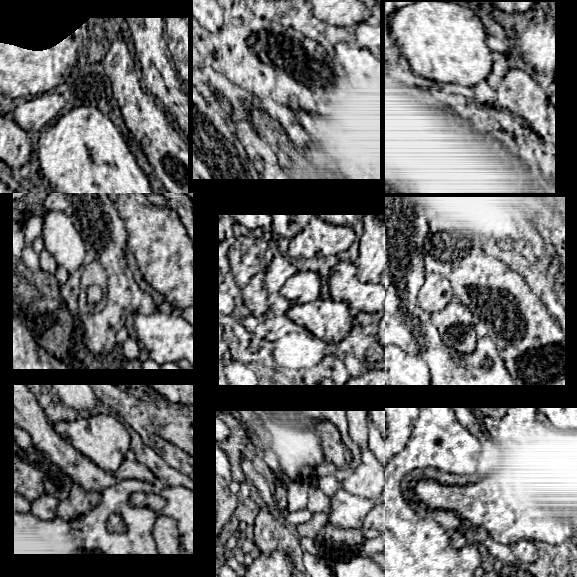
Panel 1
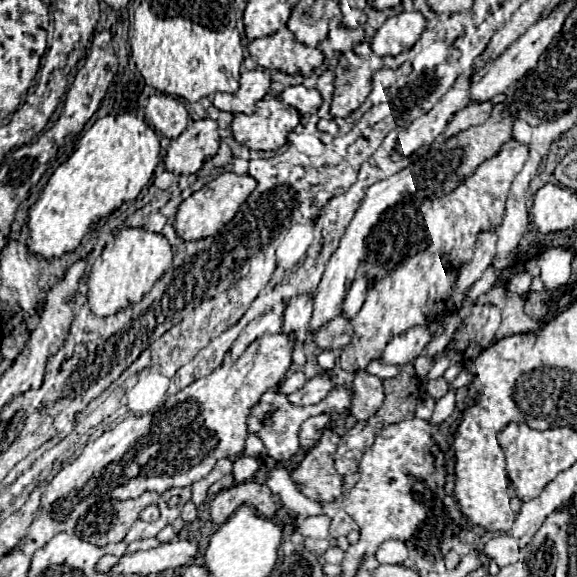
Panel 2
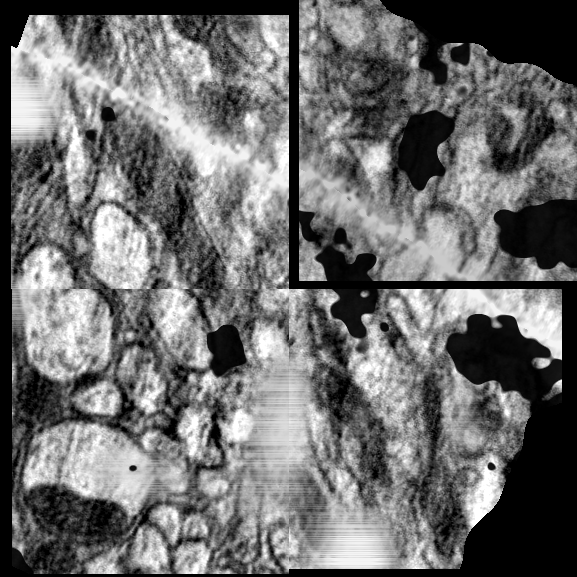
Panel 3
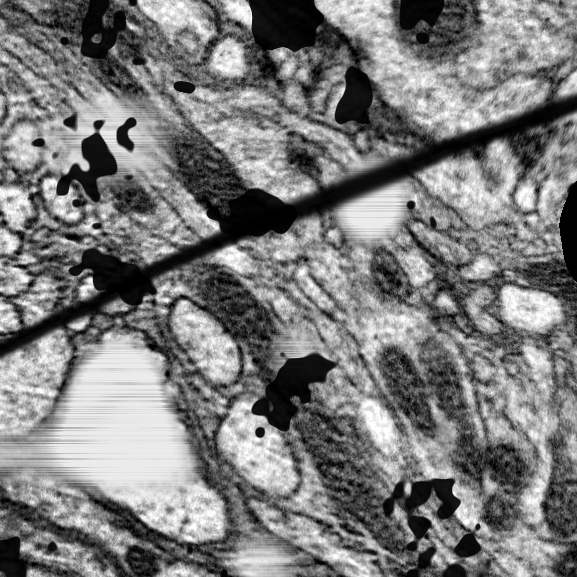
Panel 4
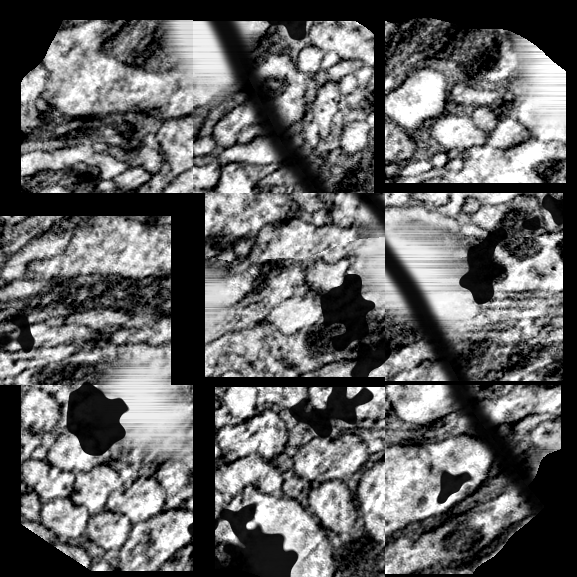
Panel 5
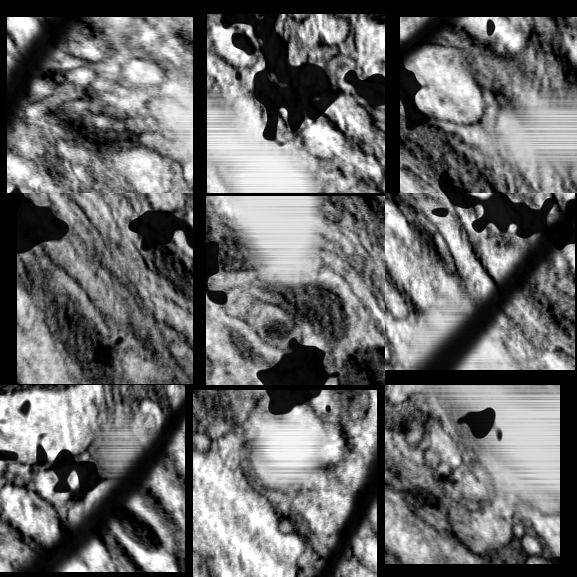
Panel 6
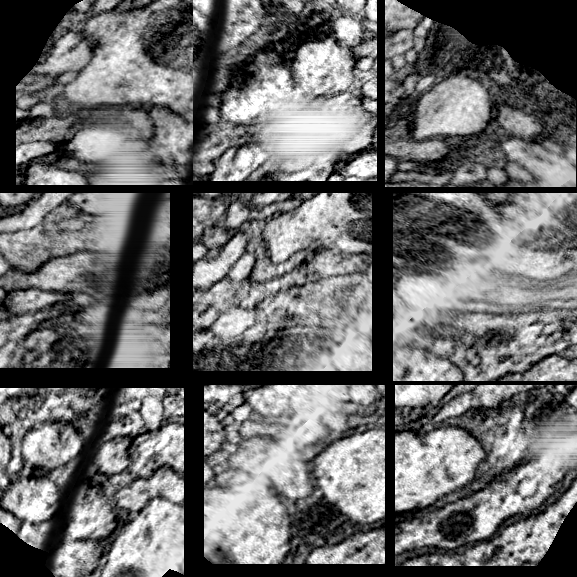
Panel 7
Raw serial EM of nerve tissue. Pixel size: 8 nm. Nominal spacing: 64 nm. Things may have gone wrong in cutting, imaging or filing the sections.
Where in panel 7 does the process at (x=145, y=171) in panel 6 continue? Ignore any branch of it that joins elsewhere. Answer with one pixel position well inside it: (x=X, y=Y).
(x=548, y=166)

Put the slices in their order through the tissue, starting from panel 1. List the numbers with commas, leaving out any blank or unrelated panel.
1, 6, 3, 5, 4, 2, 7

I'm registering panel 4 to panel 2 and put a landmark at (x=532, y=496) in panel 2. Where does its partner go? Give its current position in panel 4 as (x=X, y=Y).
(x=560, y=47)

